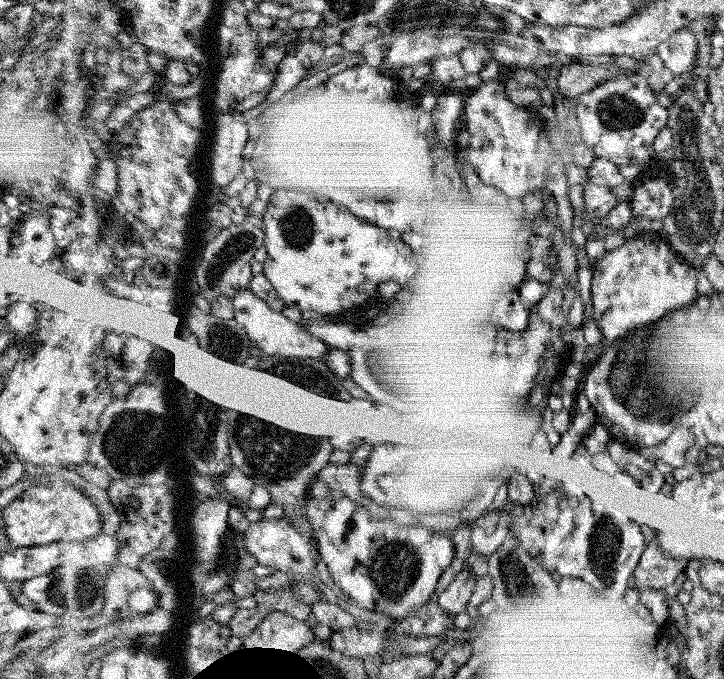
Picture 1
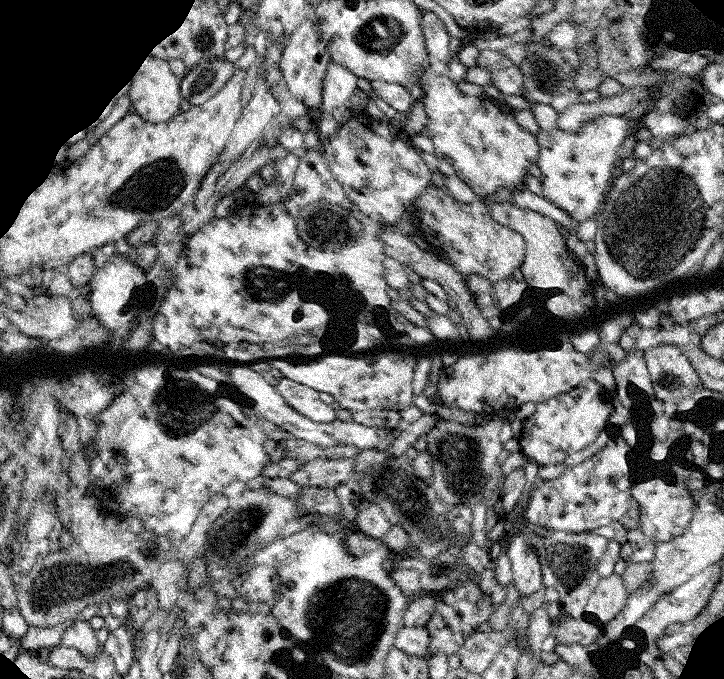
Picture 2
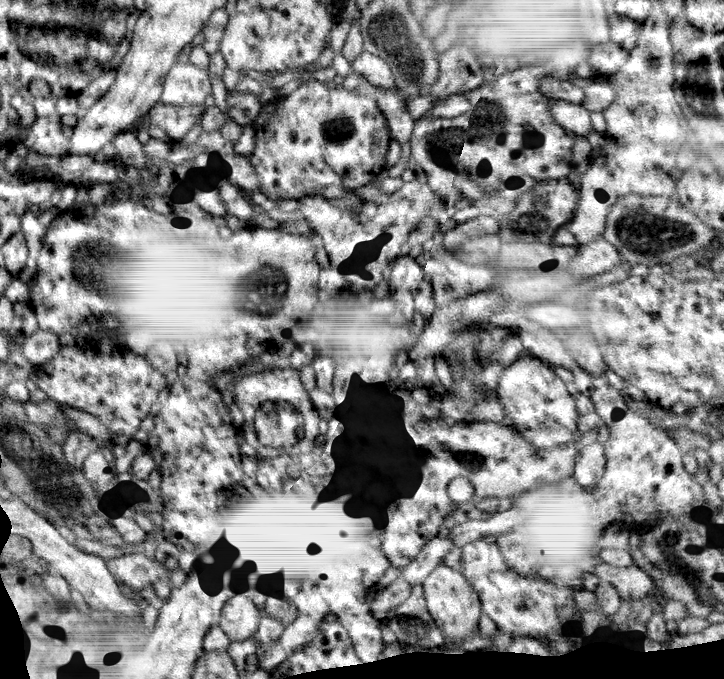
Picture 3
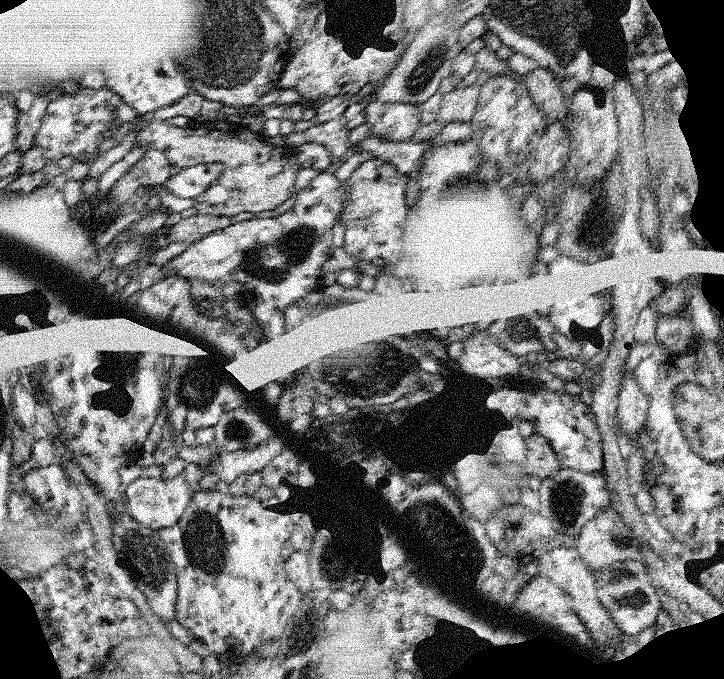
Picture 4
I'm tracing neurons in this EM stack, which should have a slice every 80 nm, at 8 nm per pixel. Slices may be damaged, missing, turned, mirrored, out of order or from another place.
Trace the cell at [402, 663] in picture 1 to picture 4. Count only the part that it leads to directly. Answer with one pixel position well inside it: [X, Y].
[543, 85]

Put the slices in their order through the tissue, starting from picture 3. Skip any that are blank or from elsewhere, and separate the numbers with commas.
3, 2, 4, 1

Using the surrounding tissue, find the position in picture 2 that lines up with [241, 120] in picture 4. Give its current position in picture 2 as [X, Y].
[596, 293]

